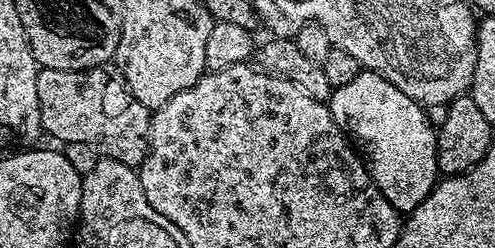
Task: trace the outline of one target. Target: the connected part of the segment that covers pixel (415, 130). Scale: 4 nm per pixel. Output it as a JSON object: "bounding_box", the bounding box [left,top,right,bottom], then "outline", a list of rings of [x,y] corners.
{"bounding_box":[328,71,440,215],"outline":[[[361,71],[350,83],[335,88],[328,104],[336,124],[351,138],[359,137],[363,141],[361,152],[384,199],[402,215],[420,207],[440,180],[438,134],[435,122],[426,118],[427,110],[408,99],[400,87],[392,87],[379,73],[369,71]]]}

